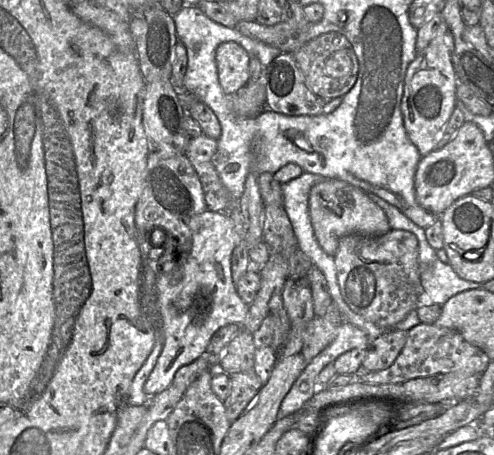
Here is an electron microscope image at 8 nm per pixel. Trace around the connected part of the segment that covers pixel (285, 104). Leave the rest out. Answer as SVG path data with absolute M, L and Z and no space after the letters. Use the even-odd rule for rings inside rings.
M281 53L265 68L266 107L287 116L322 114L324 100L305 85L292 53Z

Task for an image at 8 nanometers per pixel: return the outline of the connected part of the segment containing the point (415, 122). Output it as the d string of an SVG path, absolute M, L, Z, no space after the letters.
M441 17L435 37L423 51L417 53L407 68L400 106L407 135L422 157L436 149L439 135L456 106L457 85L448 42L448 27Z

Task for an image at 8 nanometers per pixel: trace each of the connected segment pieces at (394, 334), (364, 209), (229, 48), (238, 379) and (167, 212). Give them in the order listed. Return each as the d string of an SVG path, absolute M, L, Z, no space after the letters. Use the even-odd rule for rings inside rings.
M394 330L378 336L366 349L362 370L375 372L390 367L403 349L406 338L407 331L403 330Z
M331 178L316 183L310 190L308 204L316 239L320 247L333 257L343 236L349 234L381 236L391 230L385 212L369 194L343 180Z
M223 42L215 52L218 80L223 92L231 95L249 81L250 55L236 42Z
M254 369L229 375L231 391L223 401L226 415L231 423L236 421L255 401L262 382L259 380Z
M149 153L143 190L135 208L135 225L141 237L145 239L148 234L154 232L148 256L159 259L168 252L167 243L183 243L183 249L187 252L182 258L186 257L193 243L189 222L191 218L206 209L201 182L185 154L163 159L151 156ZM154 229L160 230L154 231Z

